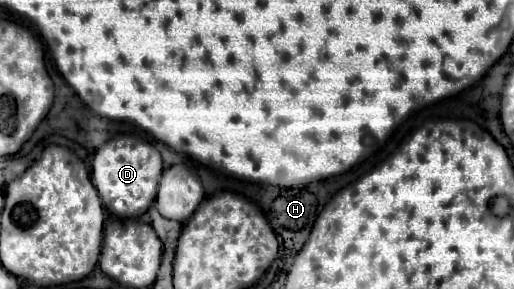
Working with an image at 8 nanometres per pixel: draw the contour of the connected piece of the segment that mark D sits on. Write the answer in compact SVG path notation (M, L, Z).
M118 135L108 139L92 159L92 183L100 193L104 207L124 219L136 219L148 211L156 199L162 175L162 157L154 145L134 135Z

